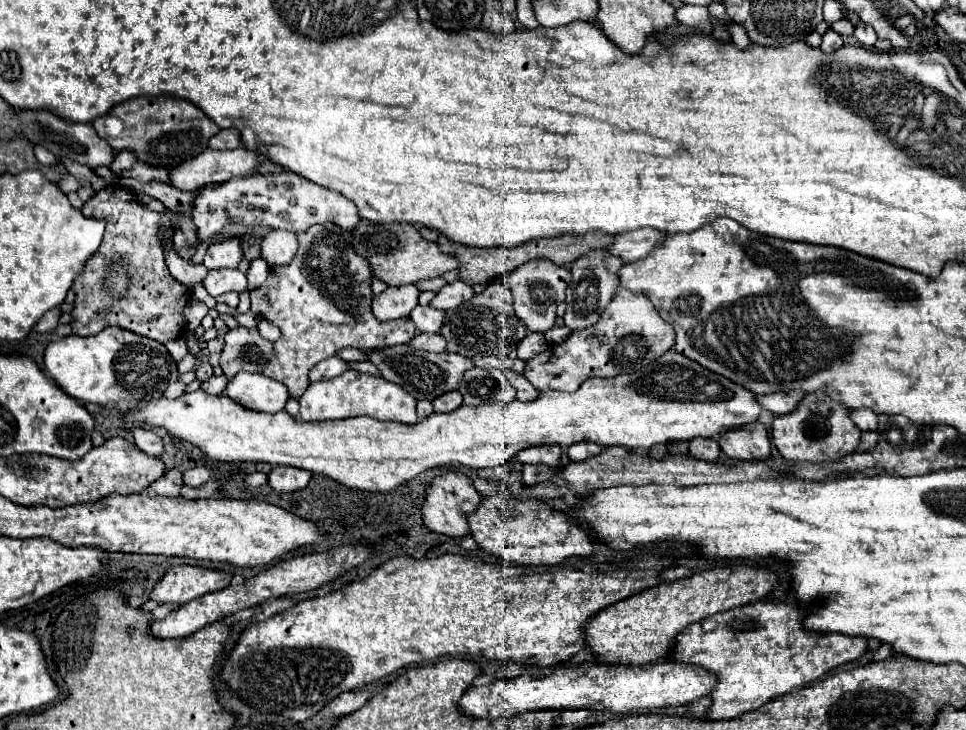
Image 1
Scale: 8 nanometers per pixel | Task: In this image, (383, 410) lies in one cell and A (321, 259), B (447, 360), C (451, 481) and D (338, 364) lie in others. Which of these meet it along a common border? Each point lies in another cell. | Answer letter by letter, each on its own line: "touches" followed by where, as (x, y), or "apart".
A: touches (304, 391)
B: touches (399, 386)
C: apart
D: touches (329, 378)

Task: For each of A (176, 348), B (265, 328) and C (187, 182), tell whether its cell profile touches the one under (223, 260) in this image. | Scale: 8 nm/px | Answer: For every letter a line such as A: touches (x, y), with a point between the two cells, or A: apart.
A: apart
B: apart
C: apart

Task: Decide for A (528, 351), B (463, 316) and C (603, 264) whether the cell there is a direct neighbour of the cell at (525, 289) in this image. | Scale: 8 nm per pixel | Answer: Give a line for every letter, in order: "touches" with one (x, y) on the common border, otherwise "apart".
A: touches (536, 332)
B: touches (512, 307)
C: touches (568, 285)

